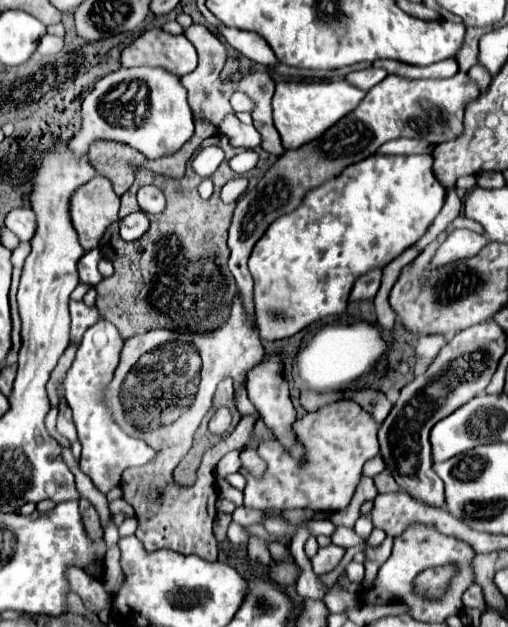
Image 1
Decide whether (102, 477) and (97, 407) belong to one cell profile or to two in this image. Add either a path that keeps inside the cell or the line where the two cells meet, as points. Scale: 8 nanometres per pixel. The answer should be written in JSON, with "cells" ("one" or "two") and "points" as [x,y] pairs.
{"cells":"one","points":[[104,457]]}

